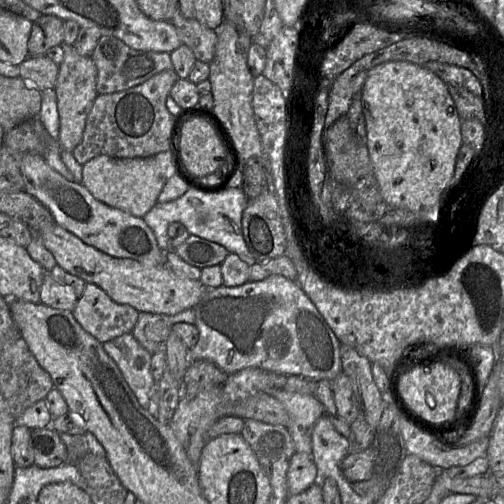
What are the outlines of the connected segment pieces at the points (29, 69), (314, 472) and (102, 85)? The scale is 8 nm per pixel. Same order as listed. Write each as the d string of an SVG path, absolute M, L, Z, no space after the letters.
M28 56L18 68L19 77L40 91L55 87L59 66L47 56Z
M295 452L287 473L289 496L300 494L319 481L319 472L312 456Z
M102 35L91 55L97 69L98 94L111 94L139 85L155 74L173 69L168 52L141 51L130 48L123 41L110 35Z

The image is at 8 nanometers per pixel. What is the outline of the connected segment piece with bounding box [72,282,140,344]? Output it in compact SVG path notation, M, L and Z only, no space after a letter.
M87 282L72 310L81 327L102 344L132 333L139 313L130 305L116 303L99 286Z

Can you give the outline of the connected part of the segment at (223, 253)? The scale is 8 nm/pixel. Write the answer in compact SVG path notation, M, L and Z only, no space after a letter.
M190 235L174 251L183 261L200 269L220 265L229 254L228 250L218 243L195 235Z

